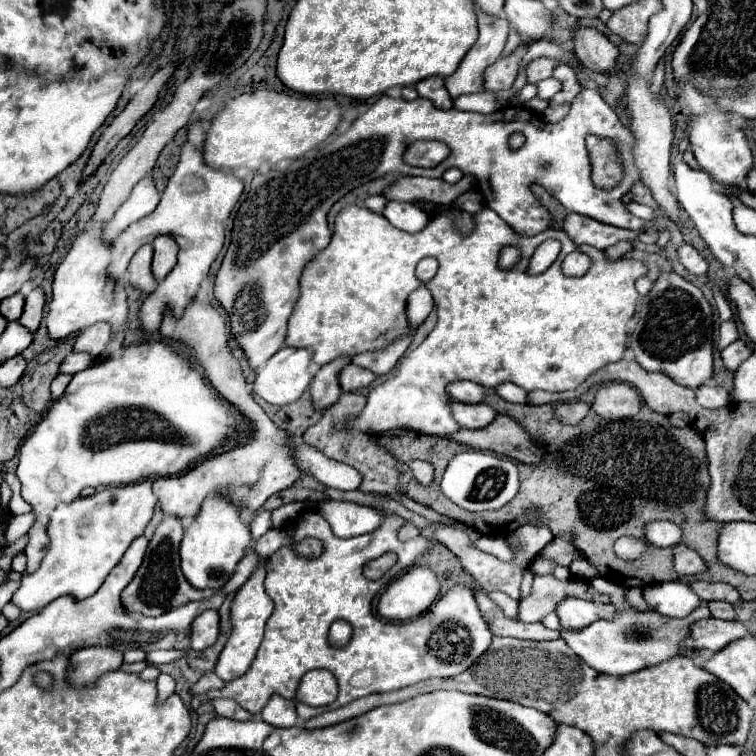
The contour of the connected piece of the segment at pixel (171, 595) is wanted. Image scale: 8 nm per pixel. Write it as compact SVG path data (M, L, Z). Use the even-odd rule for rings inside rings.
M165 518L151 538L147 546L147 554L143 564L139 566L135 578L131 584L123 590L121 602L129 612L139 612L143 616L161 616L163 612L169 612L181 604L187 604L191 600L203 600L215 594L215 590L197 590L189 586L187 578L181 572L179 566L179 544L183 538L183 522L179 518Z

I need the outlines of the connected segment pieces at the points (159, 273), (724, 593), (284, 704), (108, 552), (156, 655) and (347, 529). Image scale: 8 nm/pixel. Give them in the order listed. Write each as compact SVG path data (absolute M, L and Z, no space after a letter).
M171 236L155 238L153 248L155 248L155 254L153 254L153 262L151 262L151 272L153 272L155 280L159 282L173 270L175 262L177 262L179 248Z
M697 580L691 582L689 588L695 590L695 594L699 594L701 600L709 602L709 600L727 600L727 602L737 602L739 592L735 588L731 588L729 584L709 584L705 580Z
M271 696L267 706L263 708L263 720L277 728L291 728L297 724L295 702L289 702L281 696Z
M143 480L137 484L107 488L93 496L77 498L71 504L57 506L47 530L51 538L49 552L37 572L21 578L21 586L11 602L19 606L21 612L37 612L65 594L71 594L77 600L95 594L129 544L143 534L153 516L155 504L157 496L151 490L151 480Z
M153 650L147 653L146 661L153 665L171 663L181 658L181 652L177 650Z
M323 502L319 510L331 524L335 536L351 538L375 530L381 524L381 510L353 502Z

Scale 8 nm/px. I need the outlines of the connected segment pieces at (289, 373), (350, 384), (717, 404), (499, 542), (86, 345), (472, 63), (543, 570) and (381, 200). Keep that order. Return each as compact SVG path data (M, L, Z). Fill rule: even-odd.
M281 348L275 352L253 382L253 394L273 406L285 406L301 398L311 382L311 352Z
M347 364L341 372L339 372L339 386L343 392L355 392L361 388L367 388L371 382L375 380L375 374L359 368L355 364Z
M703 384L701 388L695 390L697 392L697 402L703 408L721 408L727 406L731 402L729 392L721 386L713 386L713 384Z
M481 536L473 547L481 551L491 553L502 561L510 562L513 559L511 549L506 545L505 539L502 537Z
M105 322L93 324L93 326L89 326L89 328L85 328L77 334L73 352L87 352L93 358L99 358L105 352L105 346L107 346L109 338L111 338L109 324L107 326L105 326Z
M477 10L477 24L479 24L477 42L465 54L459 68L445 78L445 86L451 98L485 90L483 72L489 64L493 64L501 56L507 34L511 30L505 16L493 18L491 14L485 14L481 10Z
M539 554L531 558L529 562L529 568L533 572L539 572L539 574L555 574L555 578L567 578L569 576L569 570L553 560L547 560L547 558L541 558Z
M375 194L375 196L367 196L367 198L363 200L363 204L365 204L369 210L381 214L383 208L385 208L385 204L387 204L387 198L381 196L381 194Z

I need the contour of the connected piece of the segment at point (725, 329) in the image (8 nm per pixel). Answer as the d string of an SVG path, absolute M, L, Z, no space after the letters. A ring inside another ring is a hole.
M735 320L721 322L721 340L719 340L719 348L725 348L727 344L735 342L737 338L739 338L739 332L737 332L737 324L735 324Z

